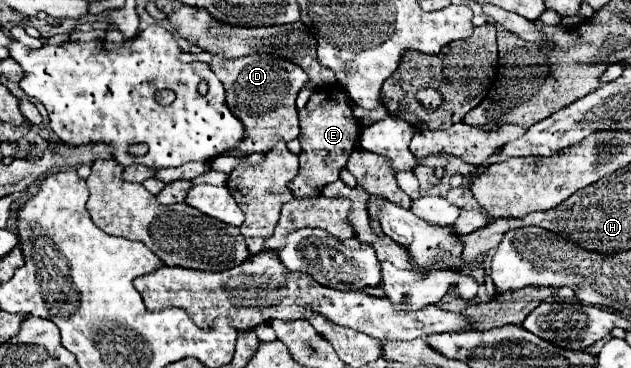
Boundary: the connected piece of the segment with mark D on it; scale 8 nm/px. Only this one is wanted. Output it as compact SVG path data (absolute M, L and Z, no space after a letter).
M252 54L236 60L224 60L222 56L212 56L210 70L218 76L226 90L226 104L242 120L246 128L246 140L252 144L238 144L234 152L224 152L228 156L254 154L254 152L270 152L276 142L288 142L298 138L298 110L296 96L300 88L308 82L308 76L302 68L284 58L274 58L270 54Z

